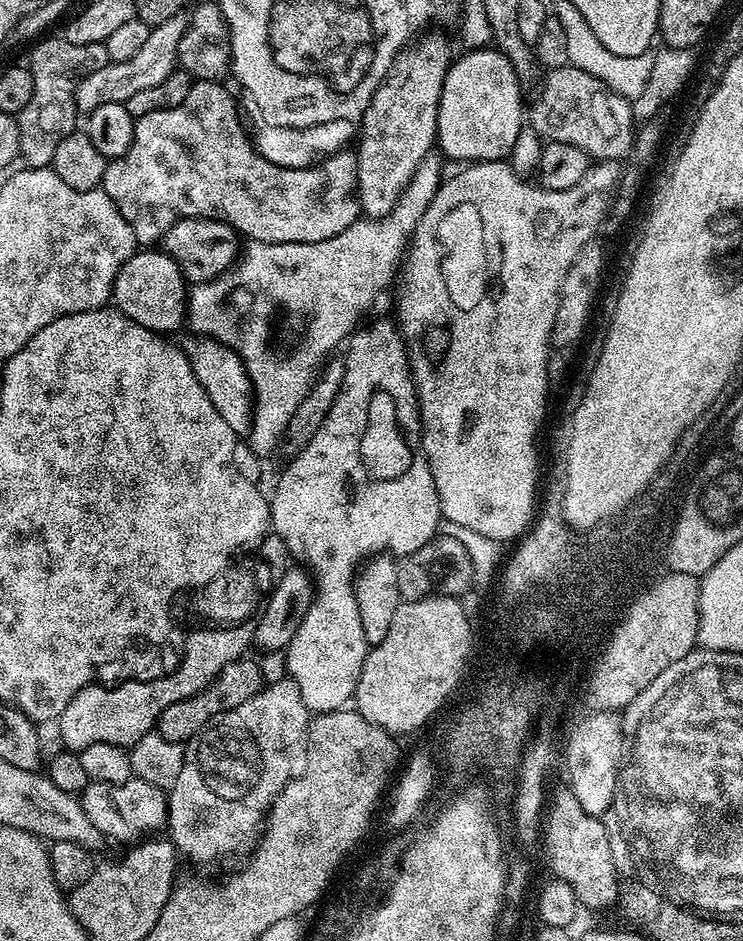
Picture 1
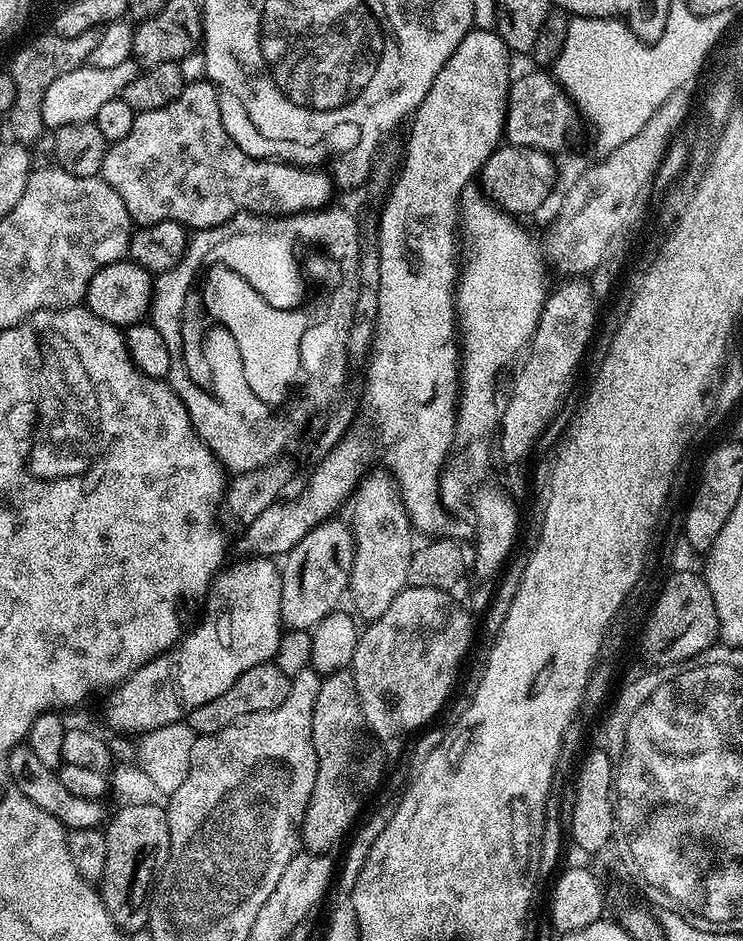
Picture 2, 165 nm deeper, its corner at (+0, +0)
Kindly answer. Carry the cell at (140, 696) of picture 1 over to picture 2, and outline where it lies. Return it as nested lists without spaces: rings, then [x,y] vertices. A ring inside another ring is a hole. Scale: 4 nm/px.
[[[266,556],[248,559],[240,562],[240,572],[231,567],[227,569],[228,580],[224,580],[224,584],[240,584],[240,588],[236,588],[236,596],[232,596],[232,616],[220,616],[220,620],[211,620],[205,615],[201,624],[189,636],[187,633],[175,647],[163,656],[155,656],[149,664],[139,668],[131,678],[119,685],[111,693],[113,696],[104,708],[104,716],[110,727],[117,728],[120,732],[143,734],[183,721],[195,708],[202,706],[202,702],[210,702],[210,698],[226,694],[226,690],[230,690],[230,686],[234,686],[234,682],[238,682],[238,678],[242,678],[242,674],[246,674],[250,666],[267,664],[275,657],[282,635],[279,610],[282,605],[281,569],[275,559]]]

